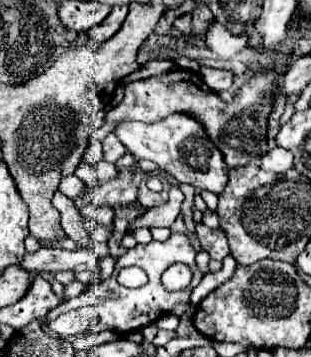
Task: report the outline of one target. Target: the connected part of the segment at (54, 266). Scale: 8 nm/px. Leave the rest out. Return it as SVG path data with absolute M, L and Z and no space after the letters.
M41 246L37 252L25 252L25 256L19 260L17 264L19 268L27 270L27 272L59 272L59 270L91 270L95 272L89 284L98 285L99 280L99 258L87 250L77 250L77 252L69 252L69 250L61 250L55 246Z

